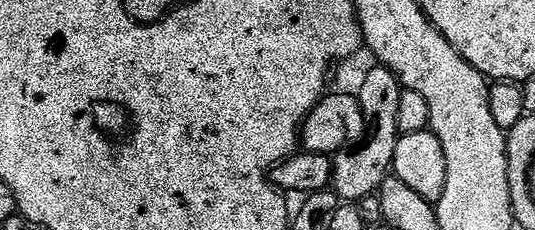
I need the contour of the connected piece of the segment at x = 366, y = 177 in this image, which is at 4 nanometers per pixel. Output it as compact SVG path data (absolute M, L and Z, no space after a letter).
M373 66L373 69L361 80L361 89L355 92L361 104L365 127L365 136L360 142L344 148L334 155L333 182L331 185L340 201L358 203L363 197L374 195L392 171L397 145L397 115L399 114L399 98L402 86L397 75L390 68Z

